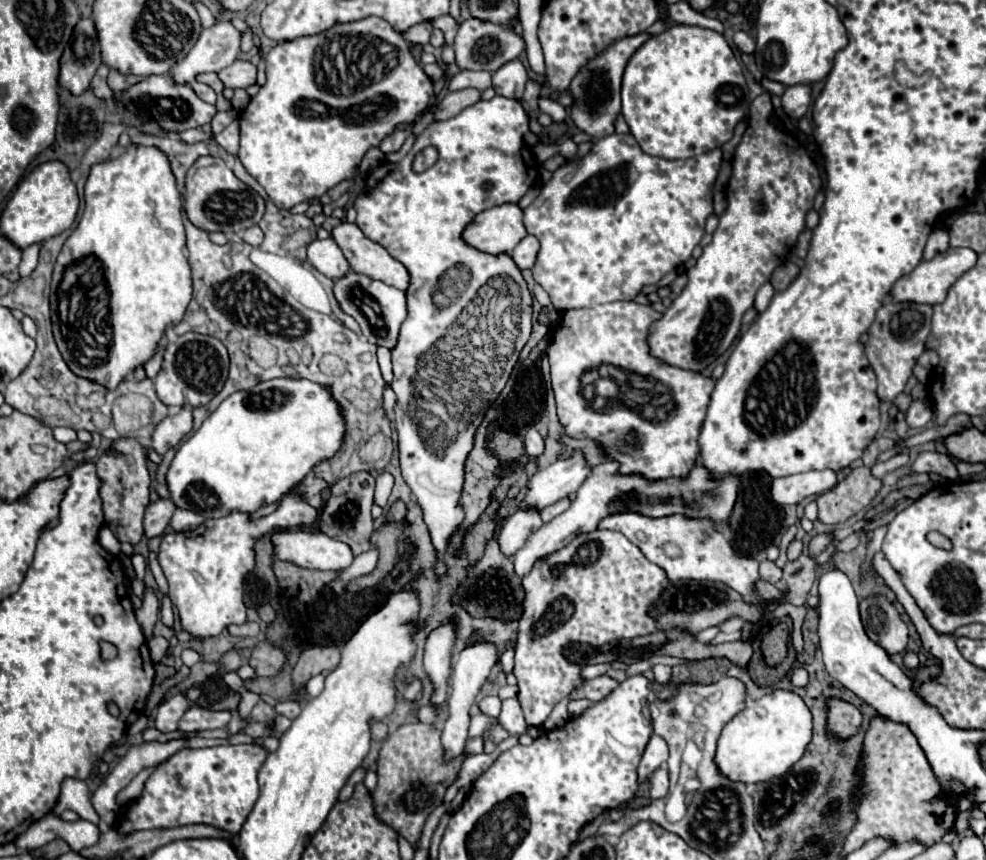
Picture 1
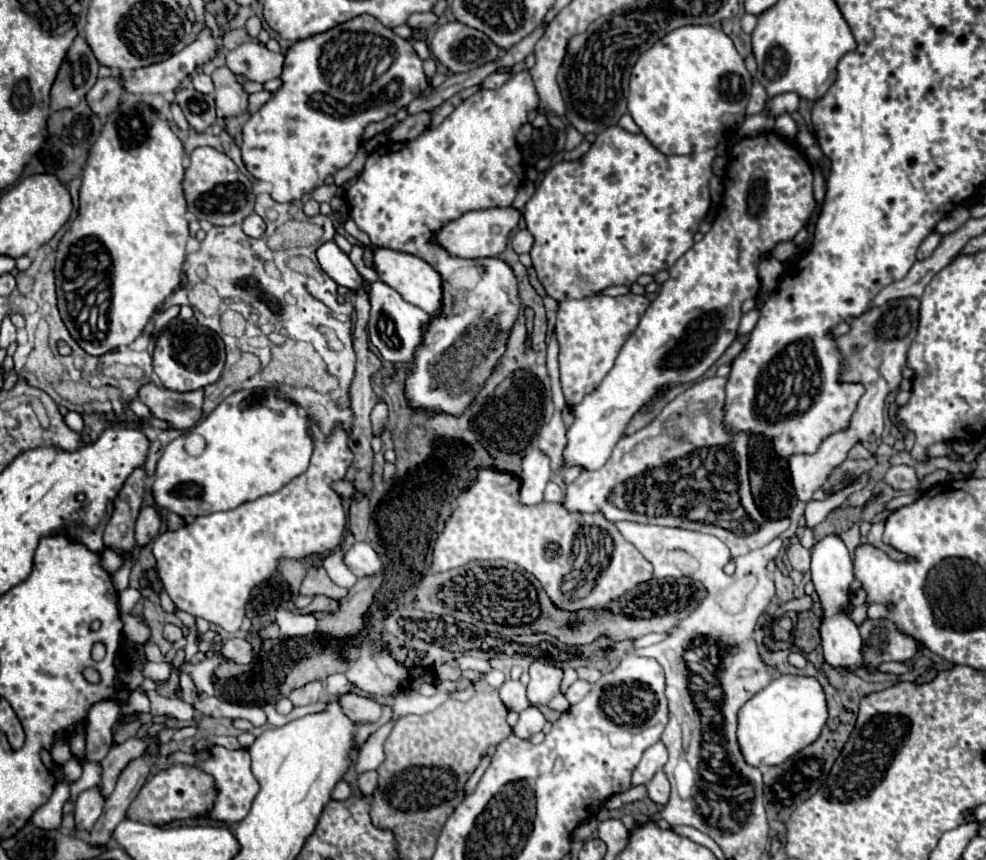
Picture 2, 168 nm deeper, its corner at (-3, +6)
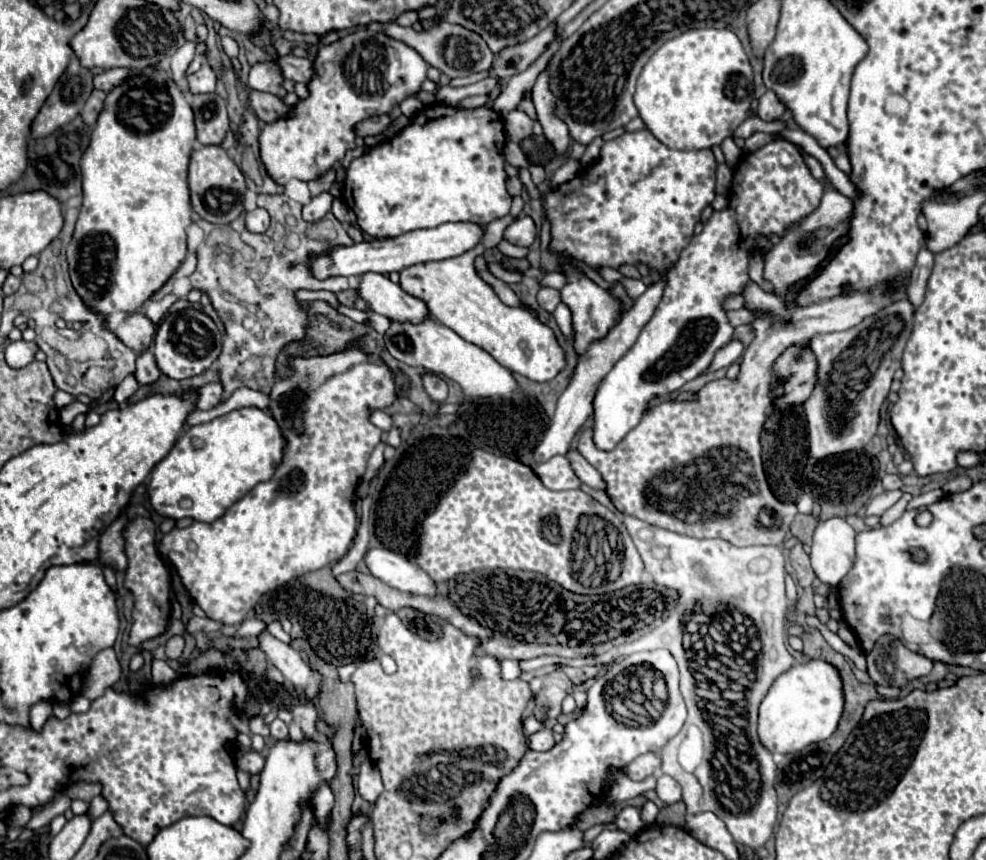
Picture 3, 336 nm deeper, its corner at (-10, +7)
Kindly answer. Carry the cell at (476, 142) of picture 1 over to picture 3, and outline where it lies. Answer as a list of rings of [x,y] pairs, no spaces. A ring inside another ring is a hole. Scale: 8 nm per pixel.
[[[499,90],[491,92],[491,100],[475,110],[433,104],[423,108],[393,138],[371,148],[347,168],[343,196],[355,208],[357,224],[373,238],[393,238],[417,228],[435,228],[443,222],[493,222],[509,214],[511,196],[505,190],[505,134],[503,118],[491,108]]]

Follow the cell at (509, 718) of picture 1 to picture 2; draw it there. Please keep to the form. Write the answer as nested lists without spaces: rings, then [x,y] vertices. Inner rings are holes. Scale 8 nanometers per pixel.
[[[528,707],[528,709],[524,709],[524,711],[520,713],[518,723],[516,723],[516,727],[514,727],[514,733],[516,733],[520,739],[528,739],[530,735],[542,731],[544,723],[546,723],[544,715],[542,715],[536,707]]]

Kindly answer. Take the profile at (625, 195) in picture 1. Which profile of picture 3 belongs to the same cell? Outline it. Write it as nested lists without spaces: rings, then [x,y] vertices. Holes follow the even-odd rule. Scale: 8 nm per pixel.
[[[649,130],[625,132],[623,136],[603,144],[599,160],[579,172],[571,182],[555,188],[545,198],[545,214],[551,222],[551,250],[583,260],[591,268],[643,262],[653,270],[671,268],[681,250],[693,236],[693,228],[701,218],[701,212],[715,198],[715,170],[717,162],[711,150],[679,152],[667,148]]]

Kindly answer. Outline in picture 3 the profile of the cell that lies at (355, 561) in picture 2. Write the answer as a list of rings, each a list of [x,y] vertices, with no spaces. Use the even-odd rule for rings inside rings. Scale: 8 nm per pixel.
[[[371,548],[365,554],[365,562],[375,578],[383,580],[399,592],[427,598],[435,596],[435,580],[401,554],[395,554],[387,548]]]

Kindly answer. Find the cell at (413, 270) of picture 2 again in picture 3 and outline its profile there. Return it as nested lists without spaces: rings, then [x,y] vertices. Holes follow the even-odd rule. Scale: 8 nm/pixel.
[[[517,196],[513,198],[511,212],[505,218],[493,220],[491,224],[485,226],[479,246],[475,246],[467,254],[461,254],[459,258],[425,262],[403,270],[401,288],[425,300],[427,308],[431,310],[437,322],[457,332],[463,340],[485,348],[497,362],[503,362],[503,366],[507,366],[511,372],[517,372],[535,382],[549,382],[567,366],[565,350],[557,342],[555,332],[547,324],[531,316],[527,310],[505,306],[497,298],[493,288],[487,286],[473,268],[473,260],[477,258],[477,254],[483,254],[487,248],[497,246],[503,240],[505,226],[513,222],[521,210],[523,210],[523,200],[521,196]]]

